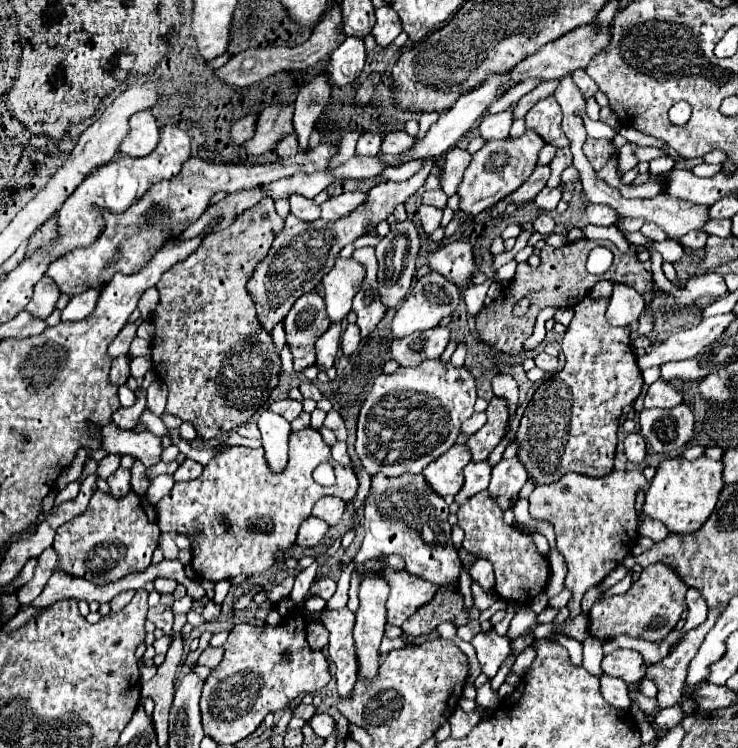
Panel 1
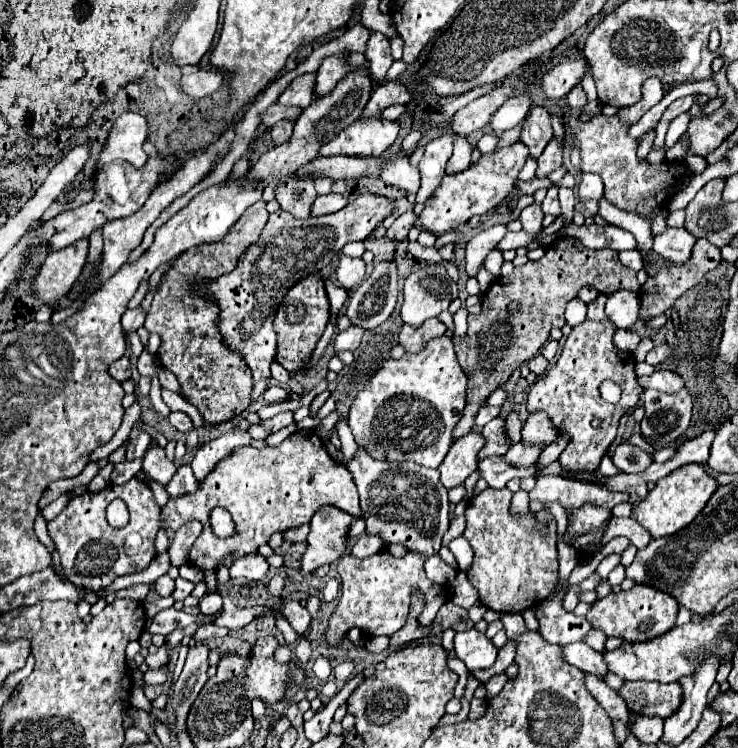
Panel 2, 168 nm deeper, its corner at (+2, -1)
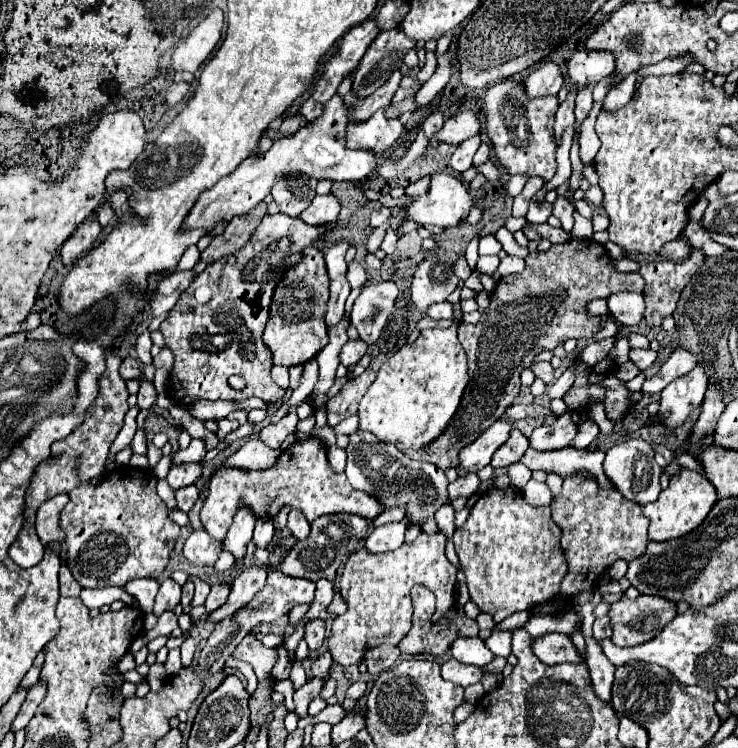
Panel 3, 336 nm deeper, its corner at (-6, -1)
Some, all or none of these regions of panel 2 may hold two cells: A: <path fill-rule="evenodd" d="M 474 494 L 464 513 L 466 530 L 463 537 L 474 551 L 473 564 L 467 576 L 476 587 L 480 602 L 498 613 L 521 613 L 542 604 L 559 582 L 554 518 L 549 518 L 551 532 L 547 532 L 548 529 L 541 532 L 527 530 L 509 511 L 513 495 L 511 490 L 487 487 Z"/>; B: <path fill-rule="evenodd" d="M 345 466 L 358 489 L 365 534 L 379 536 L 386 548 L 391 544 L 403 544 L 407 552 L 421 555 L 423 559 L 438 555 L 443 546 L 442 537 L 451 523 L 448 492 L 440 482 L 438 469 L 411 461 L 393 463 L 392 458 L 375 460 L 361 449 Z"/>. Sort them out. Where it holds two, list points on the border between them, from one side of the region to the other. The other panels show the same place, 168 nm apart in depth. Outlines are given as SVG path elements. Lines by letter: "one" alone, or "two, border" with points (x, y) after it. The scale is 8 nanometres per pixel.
A: one
B: one

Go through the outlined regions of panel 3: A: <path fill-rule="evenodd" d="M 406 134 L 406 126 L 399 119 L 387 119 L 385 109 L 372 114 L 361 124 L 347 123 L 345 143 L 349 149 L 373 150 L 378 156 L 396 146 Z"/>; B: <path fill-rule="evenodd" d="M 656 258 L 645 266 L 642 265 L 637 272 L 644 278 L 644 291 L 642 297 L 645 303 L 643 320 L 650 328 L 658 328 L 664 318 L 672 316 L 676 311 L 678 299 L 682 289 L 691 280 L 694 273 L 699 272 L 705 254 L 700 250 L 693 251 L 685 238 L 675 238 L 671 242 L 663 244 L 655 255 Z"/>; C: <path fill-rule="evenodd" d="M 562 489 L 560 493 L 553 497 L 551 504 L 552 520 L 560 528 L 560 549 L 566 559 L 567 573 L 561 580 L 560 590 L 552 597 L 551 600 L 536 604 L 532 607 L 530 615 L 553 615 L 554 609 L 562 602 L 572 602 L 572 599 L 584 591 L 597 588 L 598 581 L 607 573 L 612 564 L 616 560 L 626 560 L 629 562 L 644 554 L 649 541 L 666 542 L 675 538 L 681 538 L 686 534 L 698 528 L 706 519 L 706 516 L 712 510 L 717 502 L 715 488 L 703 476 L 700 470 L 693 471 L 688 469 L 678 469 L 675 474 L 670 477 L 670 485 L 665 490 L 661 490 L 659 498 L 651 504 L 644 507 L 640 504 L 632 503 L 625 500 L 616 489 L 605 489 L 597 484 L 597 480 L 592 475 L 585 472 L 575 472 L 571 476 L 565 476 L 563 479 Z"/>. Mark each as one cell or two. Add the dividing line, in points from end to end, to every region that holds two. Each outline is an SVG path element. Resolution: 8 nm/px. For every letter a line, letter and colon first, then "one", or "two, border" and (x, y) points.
A: one
B: two, border (692, 250), (679, 261), (660, 257), (656, 258)
C: two, border (643, 507), (642, 513), (648, 520), (646, 534), (649, 540)

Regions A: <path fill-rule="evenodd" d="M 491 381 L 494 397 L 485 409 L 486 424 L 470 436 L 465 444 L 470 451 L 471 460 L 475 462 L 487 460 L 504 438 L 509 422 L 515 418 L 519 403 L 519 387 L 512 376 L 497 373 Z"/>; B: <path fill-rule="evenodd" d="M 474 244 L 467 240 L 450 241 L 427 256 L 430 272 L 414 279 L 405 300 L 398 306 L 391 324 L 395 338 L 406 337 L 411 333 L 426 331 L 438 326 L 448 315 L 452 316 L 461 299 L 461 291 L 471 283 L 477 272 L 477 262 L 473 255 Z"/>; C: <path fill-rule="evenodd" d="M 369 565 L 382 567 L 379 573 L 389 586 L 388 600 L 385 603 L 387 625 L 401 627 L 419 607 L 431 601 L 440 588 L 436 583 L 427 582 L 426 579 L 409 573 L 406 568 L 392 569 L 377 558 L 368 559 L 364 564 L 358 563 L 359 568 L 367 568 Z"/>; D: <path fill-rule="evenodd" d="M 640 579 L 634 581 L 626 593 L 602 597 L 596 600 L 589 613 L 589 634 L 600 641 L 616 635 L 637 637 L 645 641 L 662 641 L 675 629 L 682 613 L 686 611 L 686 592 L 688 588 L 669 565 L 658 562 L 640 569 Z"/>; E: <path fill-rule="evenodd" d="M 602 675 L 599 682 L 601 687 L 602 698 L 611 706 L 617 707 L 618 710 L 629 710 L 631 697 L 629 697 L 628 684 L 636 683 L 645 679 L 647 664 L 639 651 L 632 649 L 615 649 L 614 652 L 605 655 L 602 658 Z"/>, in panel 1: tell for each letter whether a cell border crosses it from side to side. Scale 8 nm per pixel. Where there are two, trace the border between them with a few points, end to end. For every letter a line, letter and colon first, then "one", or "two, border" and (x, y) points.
A: two, border (494, 396), (499, 396), (506, 403), (509, 421)
B: two, border (431, 271), (435, 270), (442, 274), (461, 290)
C: one
D: one
E: two, border (603, 672), (621, 678), (627, 684)

